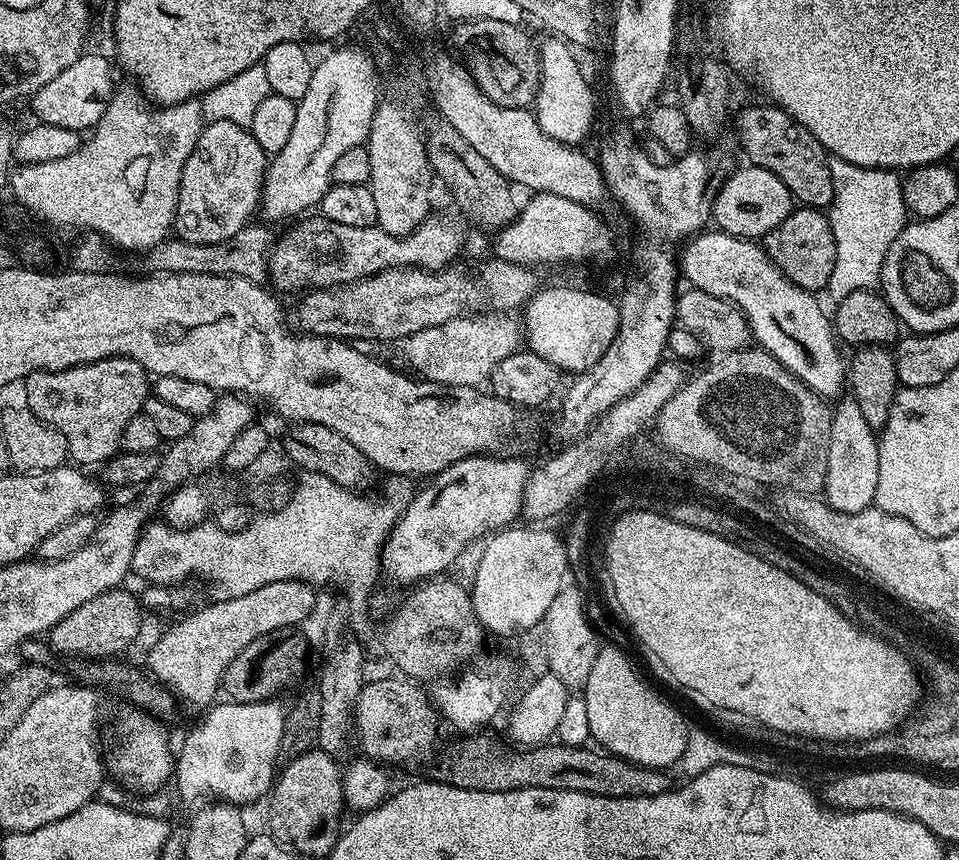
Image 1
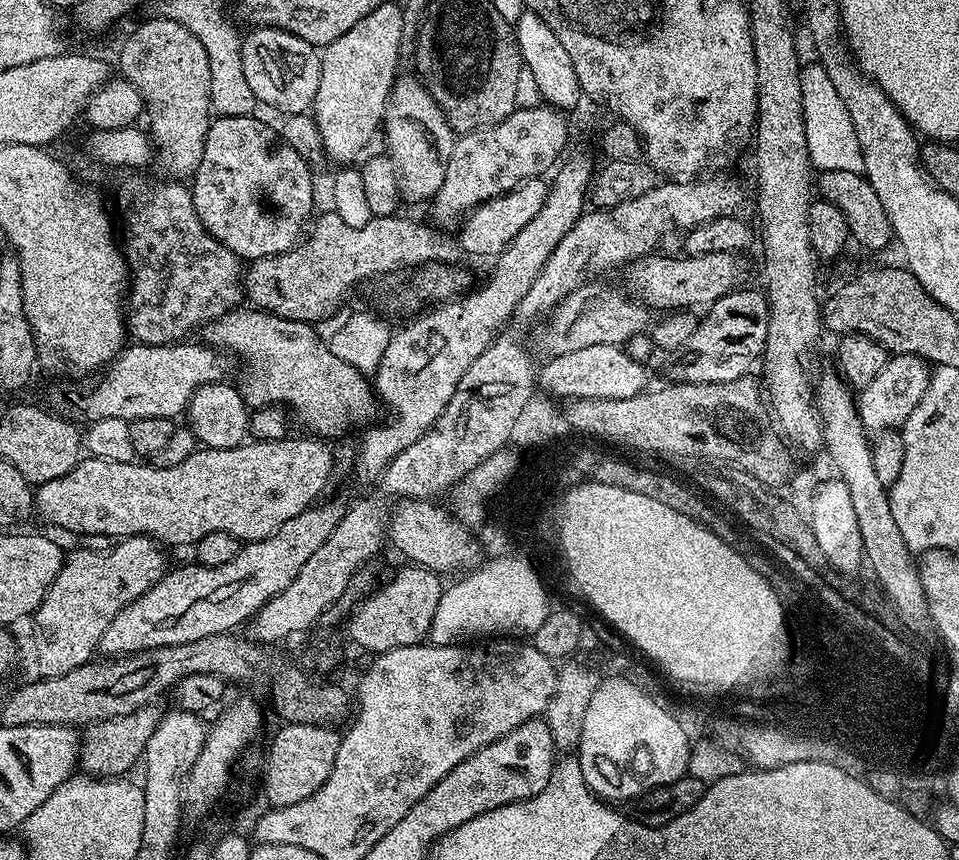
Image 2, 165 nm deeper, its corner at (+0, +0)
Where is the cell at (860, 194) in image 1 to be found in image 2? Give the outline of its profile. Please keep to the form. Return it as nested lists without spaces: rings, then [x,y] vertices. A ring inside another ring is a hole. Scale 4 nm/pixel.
[[[819,62],[805,63],[800,70],[799,86],[802,87],[803,94],[807,152],[813,167],[823,171],[848,169],[851,172],[863,173],[864,160],[852,120],[824,67]]]

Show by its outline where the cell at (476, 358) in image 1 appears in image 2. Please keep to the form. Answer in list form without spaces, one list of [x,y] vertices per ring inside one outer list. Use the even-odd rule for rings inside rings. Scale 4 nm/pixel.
[[[585,282],[560,301],[547,317],[548,329],[544,332],[544,348],[549,357],[568,351],[585,349],[586,346],[615,344],[627,345],[632,337],[649,327],[649,309],[631,295],[619,292],[608,284]]]

